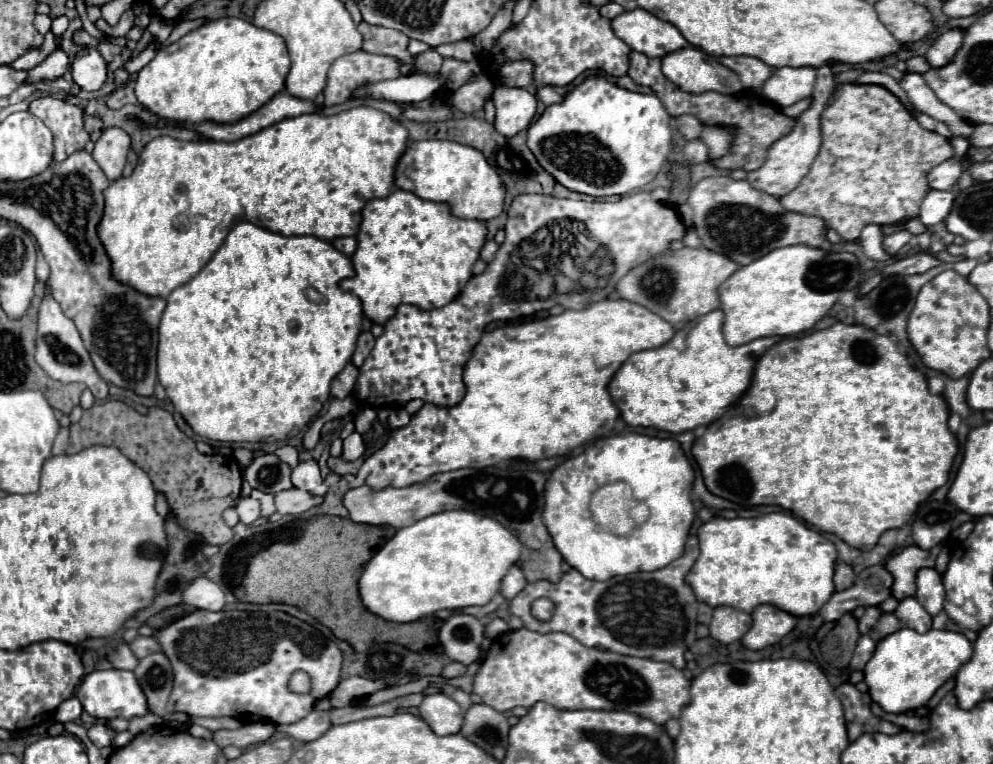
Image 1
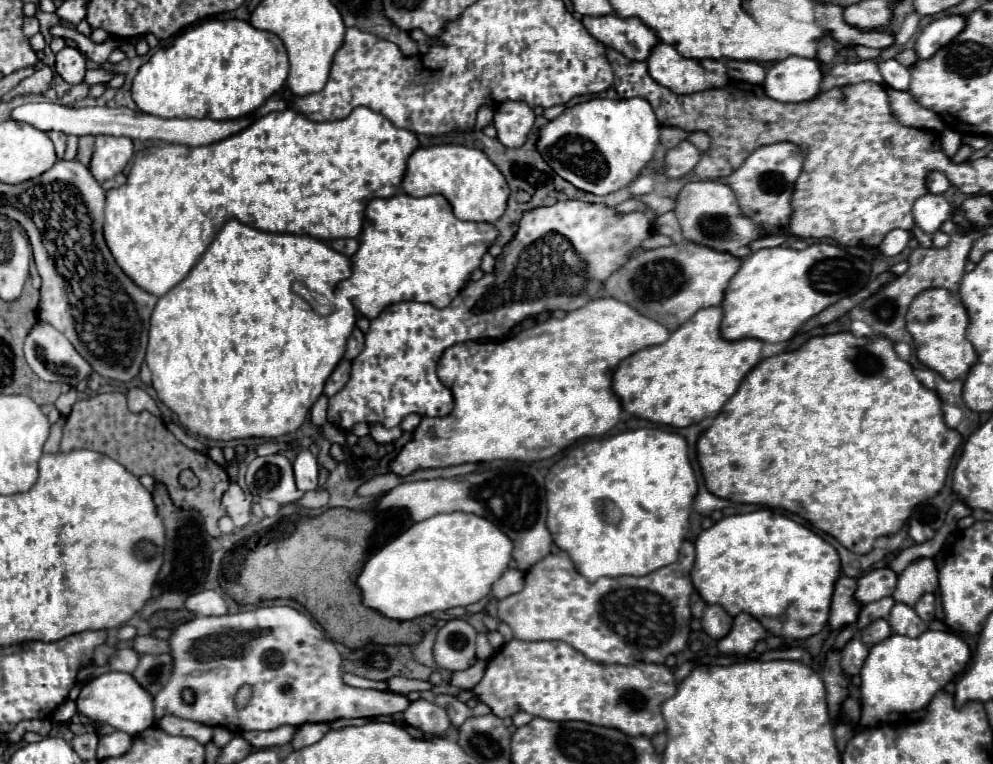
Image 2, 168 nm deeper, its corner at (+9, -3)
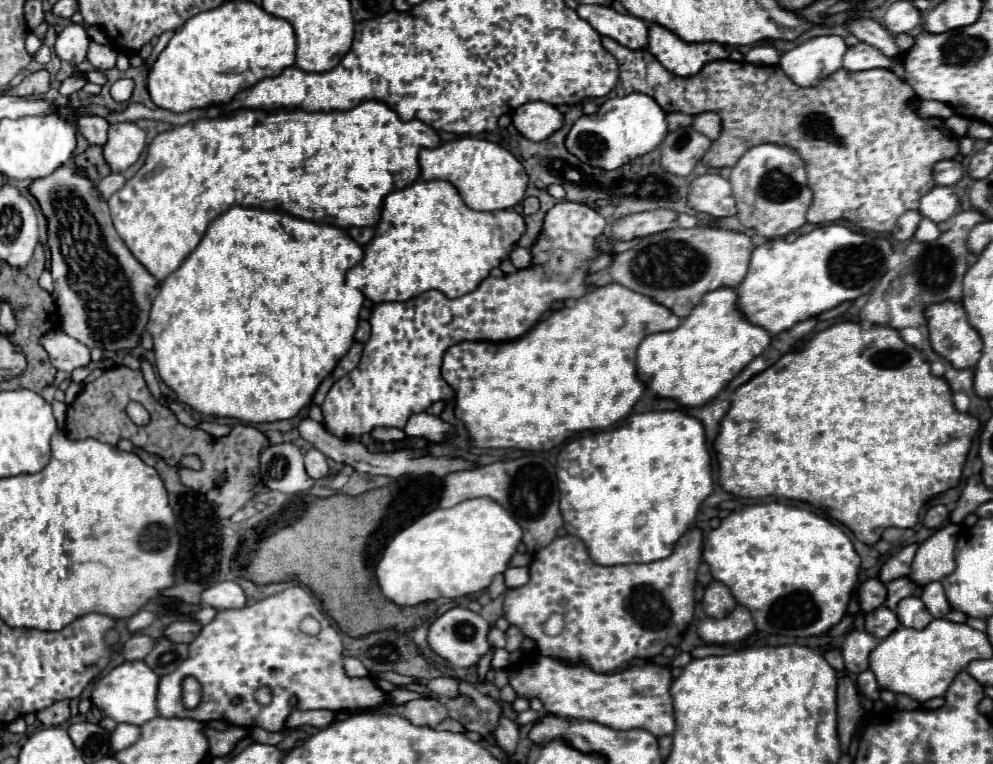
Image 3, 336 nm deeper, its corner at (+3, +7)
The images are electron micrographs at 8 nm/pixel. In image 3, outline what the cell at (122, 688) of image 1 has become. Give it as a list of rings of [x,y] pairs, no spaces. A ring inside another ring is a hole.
[[[126,661],[114,667],[110,673],[102,675],[94,683],[92,703],[106,715],[112,717],[116,723],[132,723],[144,725],[146,721],[158,715],[156,709],[156,691],[158,691],[160,677],[144,663],[144,661]]]

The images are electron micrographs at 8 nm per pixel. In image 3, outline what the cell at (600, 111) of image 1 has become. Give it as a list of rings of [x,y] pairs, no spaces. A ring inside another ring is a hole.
[[[630,93],[626,97],[608,99],[598,113],[582,115],[566,137],[566,147],[580,161],[600,169],[618,169],[636,157],[654,151],[668,135],[666,113],[662,107],[644,93]]]

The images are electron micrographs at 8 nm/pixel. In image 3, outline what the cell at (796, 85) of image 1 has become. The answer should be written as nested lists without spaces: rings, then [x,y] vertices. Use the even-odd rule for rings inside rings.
[[[812,37],[782,55],[780,67],[800,87],[814,87],[834,71],[842,69],[842,57],[848,45],[844,37]]]

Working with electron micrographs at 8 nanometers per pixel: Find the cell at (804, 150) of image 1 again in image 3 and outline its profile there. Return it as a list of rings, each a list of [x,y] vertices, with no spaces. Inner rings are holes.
[[[766,143],[746,151],[746,155],[732,167],[730,185],[738,207],[738,221],[744,227],[754,229],[758,235],[776,239],[806,223],[812,191],[806,181],[804,163],[794,149]]]

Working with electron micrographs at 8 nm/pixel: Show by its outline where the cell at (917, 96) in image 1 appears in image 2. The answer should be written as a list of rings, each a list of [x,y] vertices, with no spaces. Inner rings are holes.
[[[888,59],[880,61],[878,67],[888,87],[898,91],[910,91],[910,71],[904,65],[900,65],[896,59]]]

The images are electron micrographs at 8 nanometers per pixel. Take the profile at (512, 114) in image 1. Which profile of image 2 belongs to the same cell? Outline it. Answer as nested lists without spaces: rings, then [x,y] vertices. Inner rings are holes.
[[[504,101],[494,111],[494,127],[504,147],[520,147],[534,125],[534,111],[522,101]]]

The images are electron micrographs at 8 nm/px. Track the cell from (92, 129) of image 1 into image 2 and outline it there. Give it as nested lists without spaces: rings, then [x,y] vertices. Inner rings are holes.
[[[84,135],[80,137],[80,147],[78,147],[78,161],[88,165],[90,157],[92,157],[92,149],[94,149],[94,137],[92,135]]]

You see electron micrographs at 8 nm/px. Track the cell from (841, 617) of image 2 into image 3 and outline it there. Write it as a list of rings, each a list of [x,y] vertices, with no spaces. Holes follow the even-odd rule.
[[[868,579],[860,585],[860,611],[870,613],[886,601],[886,585],[880,579]]]

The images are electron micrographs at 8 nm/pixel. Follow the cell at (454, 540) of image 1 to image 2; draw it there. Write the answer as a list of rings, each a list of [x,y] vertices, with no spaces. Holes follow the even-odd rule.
[[[462,511],[434,515],[426,521],[414,523],[392,543],[382,547],[374,557],[366,561],[356,585],[362,591],[362,603],[388,619],[408,621],[434,611],[446,611],[450,607],[468,607],[478,603],[490,593],[492,583],[506,571],[512,559],[512,541],[488,519],[468,515]]]

